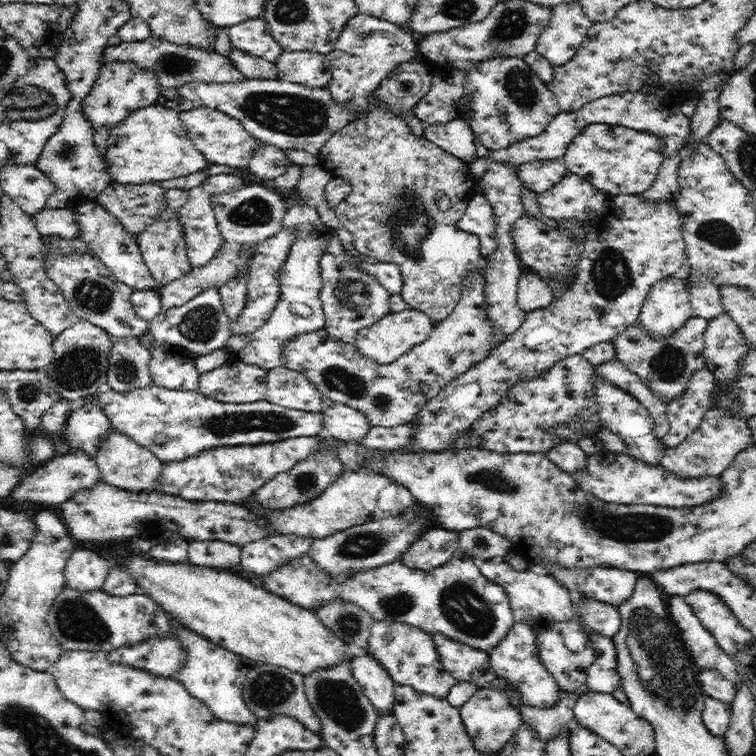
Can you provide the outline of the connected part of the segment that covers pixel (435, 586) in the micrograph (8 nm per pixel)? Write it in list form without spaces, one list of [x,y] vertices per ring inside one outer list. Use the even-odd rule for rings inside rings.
[[[461,546],[448,558],[448,562],[428,570],[406,566],[400,560],[366,570],[356,570],[354,574],[350,574],[346,578],[338,578],[322,568],[307,554],[300,554],[300,556],[292,556],[288,562],[282,562],[280,566],[276,566],[270,572],[254,575],[258,575],[260,586],[263,586],[262,588],[268,592],[308,610],[322,609],[334,601],[350,601],[368,611],[374,621],[406,623],[421,628],[427,633],[441,632],[458,642],[485,651],[496,646],[514,622],[506,589],[492,579],[486,578],[475,565],[473,556]]]

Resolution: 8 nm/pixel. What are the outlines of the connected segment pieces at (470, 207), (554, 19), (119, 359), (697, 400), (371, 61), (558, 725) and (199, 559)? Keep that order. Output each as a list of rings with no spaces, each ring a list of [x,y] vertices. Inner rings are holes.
[[[483,194],[469,199],[458,227],[466,233],[476,235],[480,240],[481,255],[488,256],[497,244],[496,221],[490,203]]]
[[[578,1],[555,5],[548,26],[542,29],[538,37],[535,51],[547,58],[553,67],[562,65],[576,54],[579,46],[586,38],[588,28],[592,25],[593,22],[584,14]]]
[[[113,339],[107,361],[107,383],[112,390],[132,390],[152,381],[148,373],[151,350],[142,342],[130,344]]]
[[[706,367],[695,372],[684,394],[668,402],[668,432],[661,438],[666,447],[674,447],[696,430],[702,414],[710,406],[714,375]]]
[[[358,13],[348,21],[335,48],[327,54],[330,80],[327,84],[334,98],[356,110],[368,107],[366,94],[374,92],[398,65],[419,60],[419,44],[402,25],[373,14]]]
[[[586,682],[572,691],[566,691],[559,696],[559,702],[552,708],[540,708],[534,706],[527,706],[523,704],[520,699],[513,699],[513,703],[521,719],[524,719],[540,733],[540,736],[546,741],[550,736],[558,734],[569,723],[573,723],[575,717],[573,716],[574,708],[580,700],[582,694],[590,691],[590,686]]]
[[[192,540],[187,546],[187,555],[190,564],[196,566],[208,566],[208,568],[237,568],[240,564],[241,546],[235,542],[225,540]]]

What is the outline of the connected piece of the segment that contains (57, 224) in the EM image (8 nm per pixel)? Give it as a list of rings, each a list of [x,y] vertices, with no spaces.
[[[40,210],[29,216],[36,231],[41,236],[52,234],[64,238],[79,237],[79,233],[70,210]]]

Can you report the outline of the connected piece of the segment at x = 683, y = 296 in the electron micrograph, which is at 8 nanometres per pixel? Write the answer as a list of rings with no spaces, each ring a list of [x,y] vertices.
[[[667,277],[652,285],[636,322],[646,338],[672,338],[693,317],[691,300],[682,283]]]

